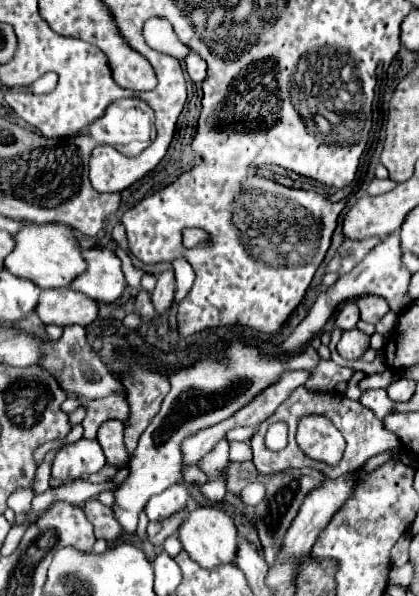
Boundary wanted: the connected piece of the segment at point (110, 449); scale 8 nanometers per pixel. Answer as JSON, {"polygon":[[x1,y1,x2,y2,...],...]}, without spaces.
{"polygon":[[119,420,103,422,97,440,105,452,107,464,115,464,115,468,119,470,129,464,129,452,125,452,125,444,123,444,123,424]]}

